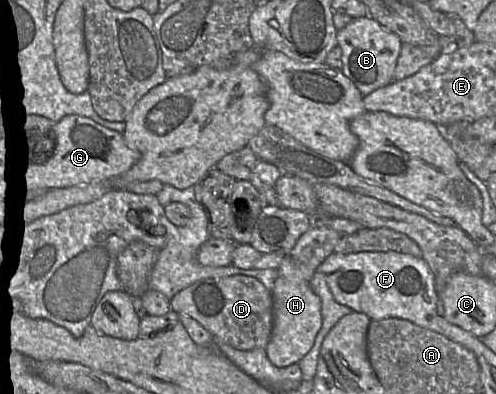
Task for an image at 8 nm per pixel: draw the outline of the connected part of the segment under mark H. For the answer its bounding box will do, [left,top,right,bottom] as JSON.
[266,226,342,367]

